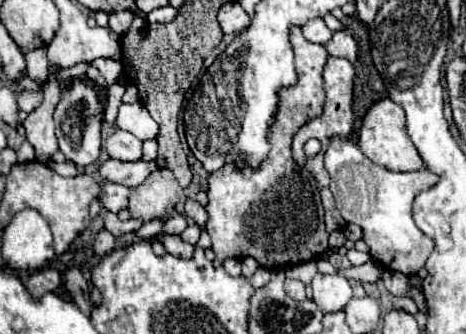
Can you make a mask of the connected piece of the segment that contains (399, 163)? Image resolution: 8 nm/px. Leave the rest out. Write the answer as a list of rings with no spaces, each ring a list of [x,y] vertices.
[[[380,99],[366,111],[360,133],[358,133],[358,147],[376,165],[386,167],[390,171],[418,171],[418,169],[426,167],[418,149],[414,147],[414,143],[410,141],[410,137],[406,133],[404,109],[390,99]]]

